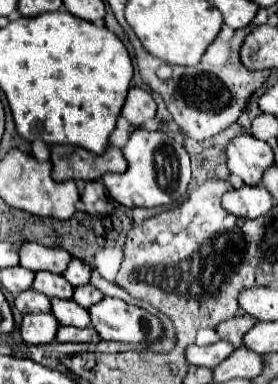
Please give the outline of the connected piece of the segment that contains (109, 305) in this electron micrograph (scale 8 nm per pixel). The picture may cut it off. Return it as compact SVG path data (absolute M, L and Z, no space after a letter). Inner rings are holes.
M103 298L89 308L91 326L103 340L157 342L161 338L159 318L119 298Z

